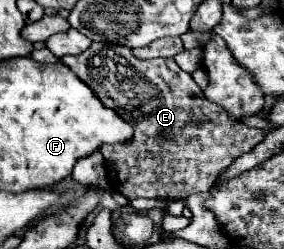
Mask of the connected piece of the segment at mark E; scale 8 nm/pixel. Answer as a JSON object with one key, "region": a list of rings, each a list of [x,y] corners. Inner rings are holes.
{"region":[[[93,42],[85,52],[77,56],[63,56],[63,64],[67,64],[73,74],[83,80],[95,96],[111,108],[119,118],[133,126],[133,138],[121,144],[101,144],[101,154],[107,162],[107,178],[111,186],[123,194],[125,198],[165,198],[165,200],[185,200],[191,194],[207,192],[215,178],[243,152],[249,152],[255,144],[259,144],[267,130],[251,128],[239,120],[233,120],[219,104],[205,100],[203,90],[195,84],[189,72],[181,70],[173,58],[153,58],[139,60],[131,48],[119,44],[103,44]],[[127,152],[133,154],[133,162],[127,158]]]}

